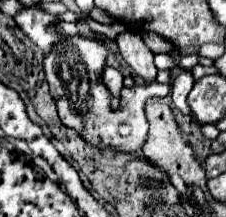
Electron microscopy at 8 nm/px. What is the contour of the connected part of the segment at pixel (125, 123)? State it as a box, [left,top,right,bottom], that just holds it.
[43,37,171,155]

